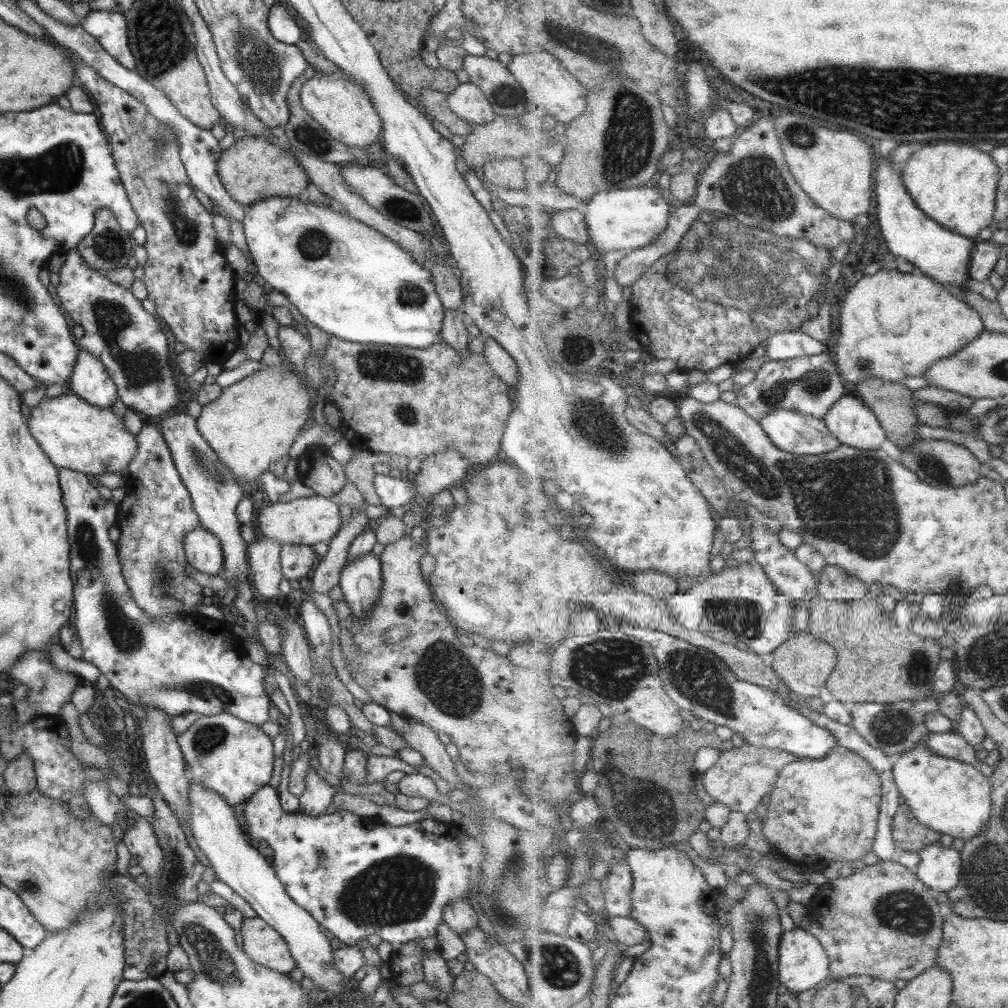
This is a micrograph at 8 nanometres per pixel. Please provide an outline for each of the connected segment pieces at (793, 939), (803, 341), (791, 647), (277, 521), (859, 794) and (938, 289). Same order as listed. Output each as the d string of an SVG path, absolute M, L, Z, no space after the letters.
M797 927L784 932L780 942L780 981L788 990L796 994L815 989L831 975L829 955L816 936Z
M800 330L776 333L767 341L766 355L770 360L789 360L821 354L826 350L823 341L811 338Z
M809 633L805 636L791 636L789 641L784 642L772 652L770 663L781 680L795 694L817 698L821 694L821 688L826 686L829 677L836 669L838 654L835 646Z
M312 495L310 497L283 498L274 503L269 502L267 505L260 506L257 513L257 522L254 528L260 532L264 540L273 540L279 545L293 543L311 546L317 542L328 542L337 533L340 528L339 511L337 504L331 502L328 497Z
M837 746L824 759L799 757L797 762L791 762L780 772L775 790L770 795L767 814L761 822L763 834L771 846L770 851L798 866L862 860L866 854L873 852L883 797L879 771L856 751Z
M881 270L873 276L862 276L846 293L840 310L840 337L835 348L835 363L845 381L859 383L867 379L883 379L903 383L905 377L922 377L937 361L959 352L973 342L986 326L981 314L956 292L937 283L932 277Z

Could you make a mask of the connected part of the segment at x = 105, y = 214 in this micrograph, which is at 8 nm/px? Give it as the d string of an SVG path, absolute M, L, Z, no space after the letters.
M97 209L93 228L74 248L86 266L108 271L126 266L134 247L130 233L118 225L113 213L109 209Z

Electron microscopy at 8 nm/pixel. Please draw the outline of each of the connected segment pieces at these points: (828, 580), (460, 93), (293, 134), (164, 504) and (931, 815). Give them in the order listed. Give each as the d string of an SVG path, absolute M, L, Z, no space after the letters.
M827 565L818 577L818 591L826 599L844 601L869 596L869 585L840 566Z
M459 83L448 95L451 112L472 126L491 122L496 116L483 93L471 83Z
M307 63L306 69L293 80L287 89L288 93L285 95L285 102L287 103L289 118L282 126L287 142L289 142L295 150L310 154L323 162L339 164L339 162L353 162L353 158L355 158L355 160L359 160L359 162L355 162L355 164L359 164L359 166L361 166L361 164L367 164L367 152L365 152L363 148L341 144L338 140L329 136L327 132L325 132L325 129L321 128L321 125L317 124L300 105L300 88L302 87L302 83L307 82L307 80L320 73L319 69L315 69L313 65Z
M143 425L134 435L137 448L133 458L125 467L128 478L125 482L126 495L117 504L115 527L120 530L119 538L114 543L119 559L120 573L130 590L133 602L148 616L159 618L163 614L192 613L202 604L202 586L188 577L183 537L190 530L200 527L197 514L194 513L192 500L179 478L169 449L166 448L160 431L151 425Z
M919 744L895 759L894 777L905 799L921 824L954 838L979 838L992 817L992 784L977 766L959 759L941 758Z

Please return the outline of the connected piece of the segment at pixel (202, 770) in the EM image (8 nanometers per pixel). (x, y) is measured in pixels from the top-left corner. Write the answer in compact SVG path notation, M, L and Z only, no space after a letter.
M229 713L199 715L185 732L176 736L185 771L193 782L219 794L227 806L237 806L268 784L274 761L271 740L259 726L242 722Z

